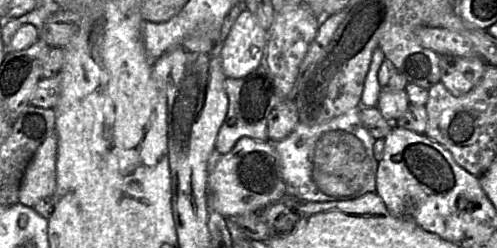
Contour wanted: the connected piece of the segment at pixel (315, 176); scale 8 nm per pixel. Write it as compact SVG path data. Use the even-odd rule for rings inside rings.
M377 48L372 55L364 81L360 99L361 106L353 108L323 124L308 126L299 122L286 138L273 143L280 158L287 196L308 202L333 202L349 201L367 193L375 193L376 173L379 163L373 154L373 144L376 140L362 126L359 118L359 108L376 107L382 90L378 81L378 72L384 59L385 55L383 51Z

